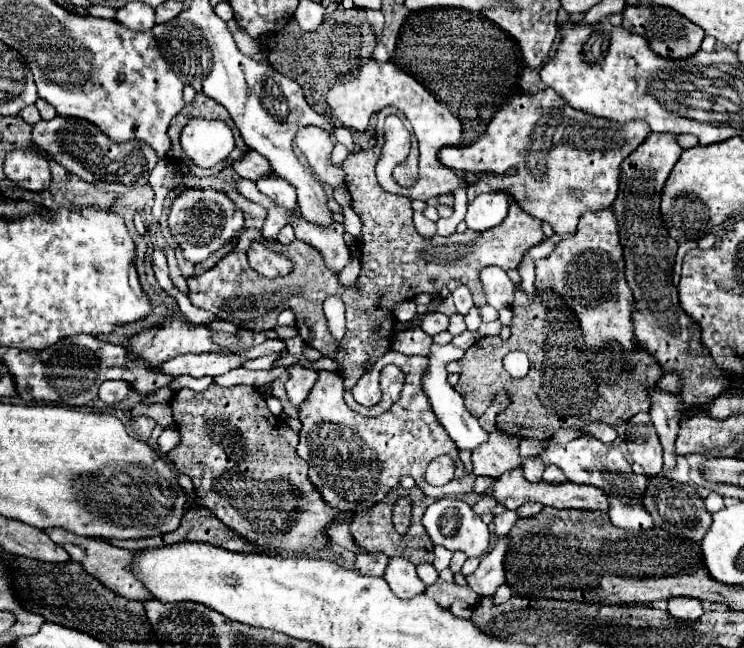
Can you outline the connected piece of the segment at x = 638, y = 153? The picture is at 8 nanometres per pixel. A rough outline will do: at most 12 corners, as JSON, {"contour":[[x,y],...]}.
{"contour":[[650,133],[612,207],[636,343],[680,373],[684,413],[728,379],[672,283],[660,193],[682,151]]}

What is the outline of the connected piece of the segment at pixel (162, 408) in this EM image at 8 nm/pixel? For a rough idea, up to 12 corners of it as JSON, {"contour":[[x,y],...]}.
{"contour":[[144,403],[132,409],[132,417],[152,417],[162,427],[172,425],[168,403]]}

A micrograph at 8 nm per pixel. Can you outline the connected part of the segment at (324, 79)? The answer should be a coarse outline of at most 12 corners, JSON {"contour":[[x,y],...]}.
{"contour":[[334,11],[314,33],[294,19],[270,65],[316,113],[376,39],[366,11]]}

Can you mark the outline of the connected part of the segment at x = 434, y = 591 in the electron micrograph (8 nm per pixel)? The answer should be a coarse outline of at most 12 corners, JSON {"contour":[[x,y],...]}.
{"contour":[[438,579],[426,587],[426,595],[450,609],[456,599],[476,605],[480,599],[468,585]]}

